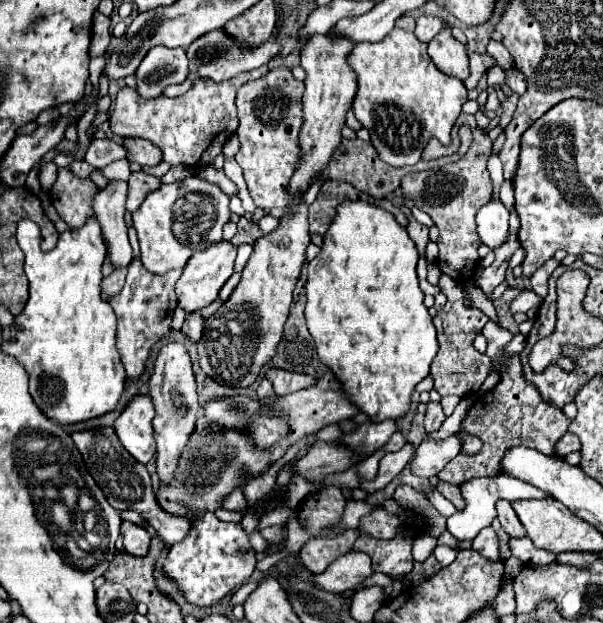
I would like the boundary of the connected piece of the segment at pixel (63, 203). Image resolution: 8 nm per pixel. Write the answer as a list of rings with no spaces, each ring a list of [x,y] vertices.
[[[62,167],[57,182],[49,190],[53,206],[69,228],[81,228],[85,218],[92,216],[88,195],[96,191],[96,185],[89,178],[75,176],[68,167]]]

